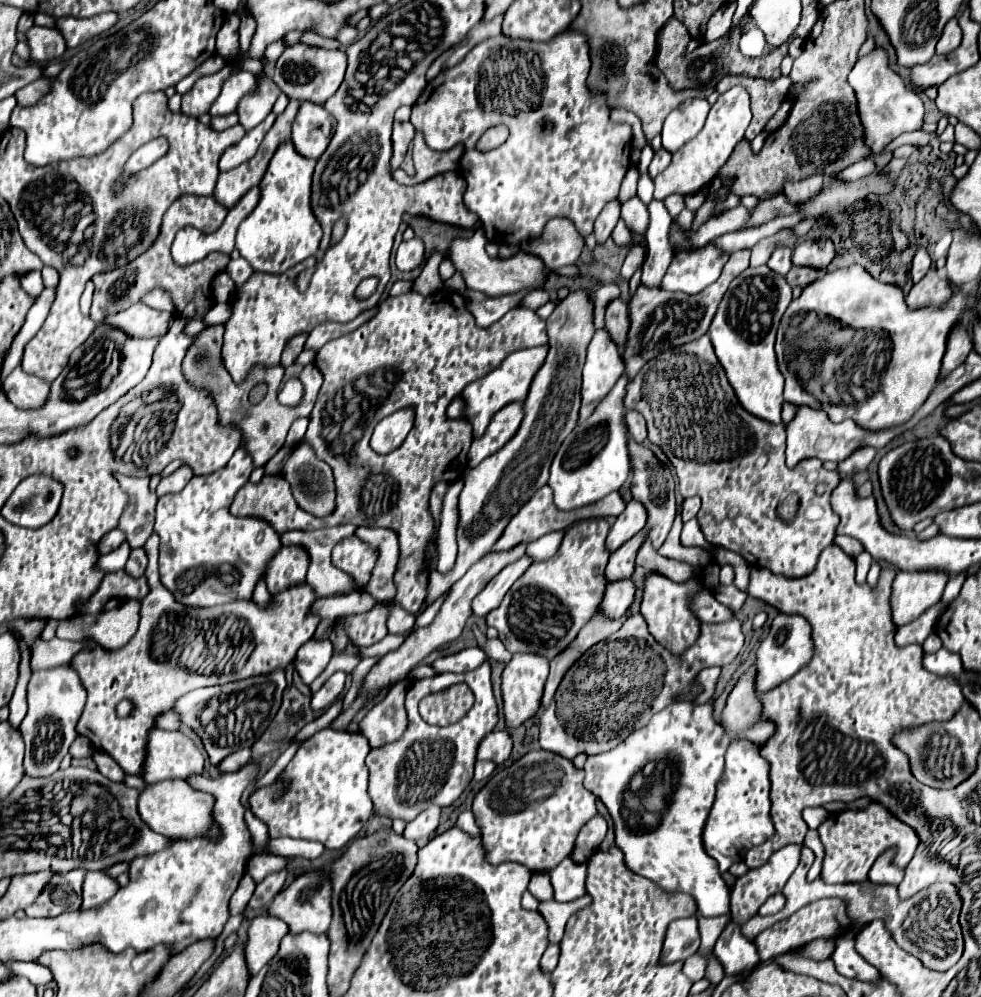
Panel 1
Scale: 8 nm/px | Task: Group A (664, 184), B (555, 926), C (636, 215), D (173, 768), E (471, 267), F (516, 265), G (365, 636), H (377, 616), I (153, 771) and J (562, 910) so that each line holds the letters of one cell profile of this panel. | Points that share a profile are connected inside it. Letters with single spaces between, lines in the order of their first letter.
A
B J
C
D I
E F
G H

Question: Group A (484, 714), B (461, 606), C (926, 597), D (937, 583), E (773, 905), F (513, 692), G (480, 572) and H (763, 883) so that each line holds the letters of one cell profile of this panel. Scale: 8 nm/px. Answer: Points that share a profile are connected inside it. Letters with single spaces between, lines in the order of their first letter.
A
B G
C D
E
F
H

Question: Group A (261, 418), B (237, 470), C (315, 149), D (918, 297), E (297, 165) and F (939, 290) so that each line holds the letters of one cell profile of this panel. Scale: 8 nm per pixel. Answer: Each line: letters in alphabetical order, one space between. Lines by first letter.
A
B
C
D F
E

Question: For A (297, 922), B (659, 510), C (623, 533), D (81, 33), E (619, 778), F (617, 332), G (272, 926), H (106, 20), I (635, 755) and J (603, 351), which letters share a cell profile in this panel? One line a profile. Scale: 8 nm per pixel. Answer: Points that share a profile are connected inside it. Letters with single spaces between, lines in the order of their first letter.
A
B
C
D H
E I
F
G
J

